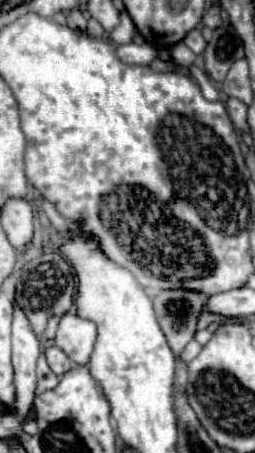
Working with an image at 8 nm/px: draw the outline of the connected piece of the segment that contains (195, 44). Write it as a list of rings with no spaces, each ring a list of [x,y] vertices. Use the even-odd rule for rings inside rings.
[[[194,29],[194,31],[190,31],[188,33],[188,37],[184,37],[184,43],[198,55],[198,53],[202,53],[204,51],[204,47],[206,47],[206,41],[204,41],[204,37],[202,37],[202,33],[200,33],[200,29]]]

